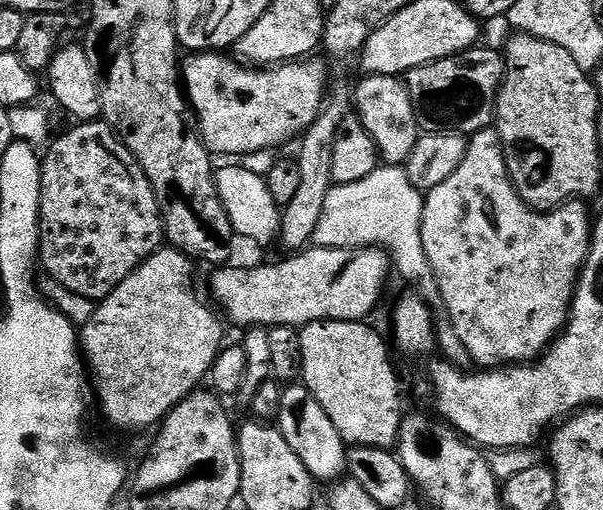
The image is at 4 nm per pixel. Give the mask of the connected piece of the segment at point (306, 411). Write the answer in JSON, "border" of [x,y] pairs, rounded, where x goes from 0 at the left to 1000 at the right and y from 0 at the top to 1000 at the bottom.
{"border":[[[479,753],[468,763],[456,833],[469,863],[483,871],[489,894],[502,902],[502,918],[509,918],[527,947],[551,949],[574,927],[575,871],[562,855],[562,839],[549,831],[549,816],[536,808],[536,792],[529,792],[502,753]]]}

